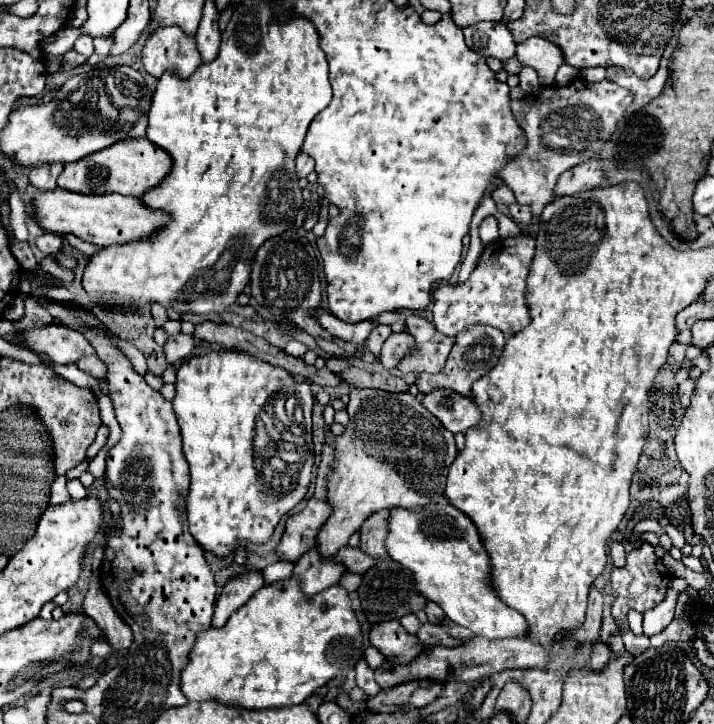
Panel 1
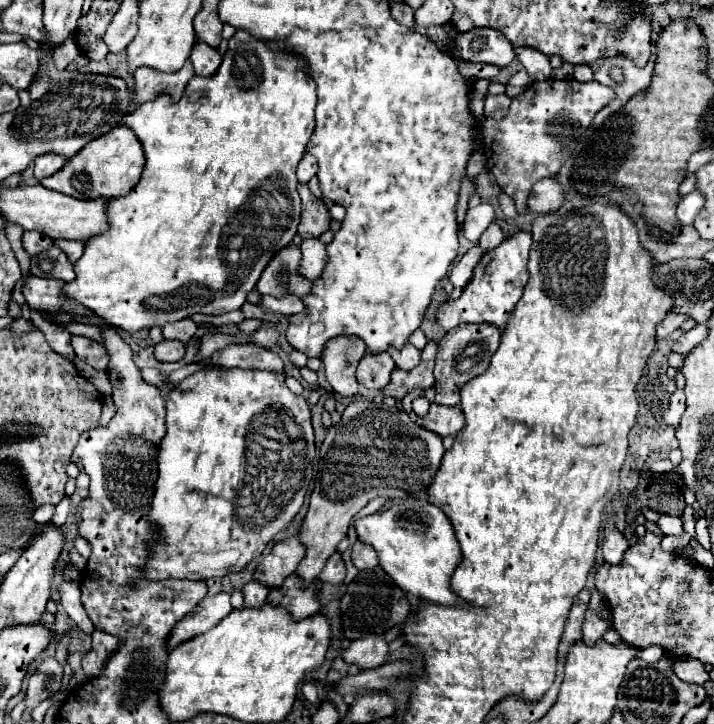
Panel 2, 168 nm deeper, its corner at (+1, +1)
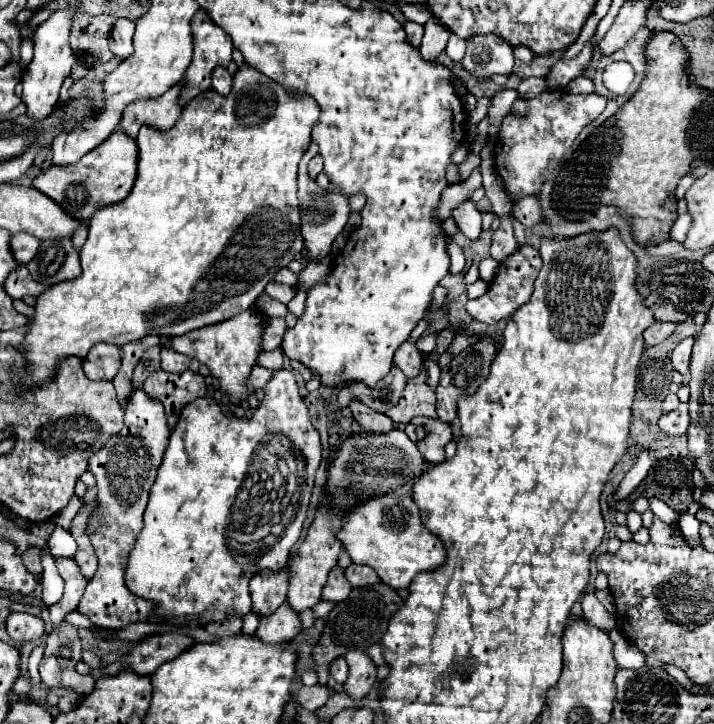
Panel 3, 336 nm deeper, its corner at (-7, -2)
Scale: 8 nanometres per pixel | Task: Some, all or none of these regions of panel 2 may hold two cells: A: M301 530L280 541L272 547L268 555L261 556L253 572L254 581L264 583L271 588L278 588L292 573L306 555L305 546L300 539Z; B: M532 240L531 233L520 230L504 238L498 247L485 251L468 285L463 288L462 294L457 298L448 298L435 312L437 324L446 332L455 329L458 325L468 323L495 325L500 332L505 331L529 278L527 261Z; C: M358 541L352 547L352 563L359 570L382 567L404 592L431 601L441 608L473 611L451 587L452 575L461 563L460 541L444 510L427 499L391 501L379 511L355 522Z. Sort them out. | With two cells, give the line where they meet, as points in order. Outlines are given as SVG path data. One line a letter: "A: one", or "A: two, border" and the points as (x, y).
A: one
B: one
C: two, border (358, 540), (367, 542), (375, 550), (379, 565)

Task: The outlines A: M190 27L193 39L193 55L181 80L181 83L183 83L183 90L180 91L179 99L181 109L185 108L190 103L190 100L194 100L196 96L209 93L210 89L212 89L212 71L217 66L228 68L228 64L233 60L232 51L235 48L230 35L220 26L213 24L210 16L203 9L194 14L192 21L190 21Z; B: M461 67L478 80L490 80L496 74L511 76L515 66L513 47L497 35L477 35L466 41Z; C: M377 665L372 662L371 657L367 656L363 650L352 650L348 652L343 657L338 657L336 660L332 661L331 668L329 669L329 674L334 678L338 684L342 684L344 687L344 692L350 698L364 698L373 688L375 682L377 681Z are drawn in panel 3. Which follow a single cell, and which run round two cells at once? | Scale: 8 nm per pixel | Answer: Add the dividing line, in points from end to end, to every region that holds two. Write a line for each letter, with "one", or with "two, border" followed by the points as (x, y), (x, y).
A: one
B: one
C: two, border (343, 656), (347, 666), (347, 676), (343, 685)

